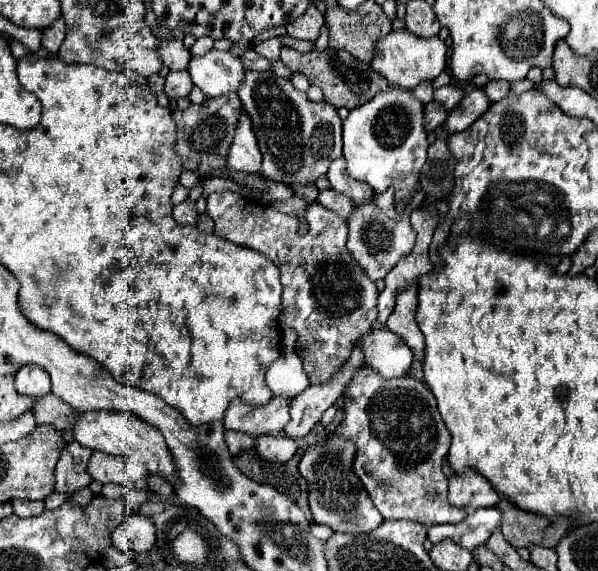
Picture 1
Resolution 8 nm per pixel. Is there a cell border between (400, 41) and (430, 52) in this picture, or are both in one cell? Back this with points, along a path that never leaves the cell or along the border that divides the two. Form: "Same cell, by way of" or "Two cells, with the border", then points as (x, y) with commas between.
Same cell, by way of (416, 48)

